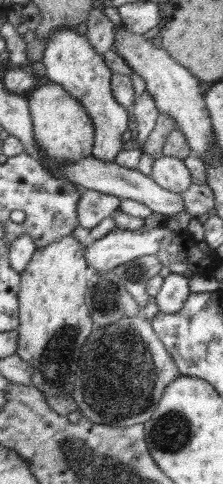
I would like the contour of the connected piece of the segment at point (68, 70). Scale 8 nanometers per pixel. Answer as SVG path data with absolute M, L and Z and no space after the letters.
M62 25L46 40L46 48L41 61L45 66L48 82L61 85L71 97L74 97L88 113L94 127L92 156L101 161L114 161L122 150L121 135L132 129L130 111L117 103L111 89L111 69L105 64L86 34L77 34L76 27Z

